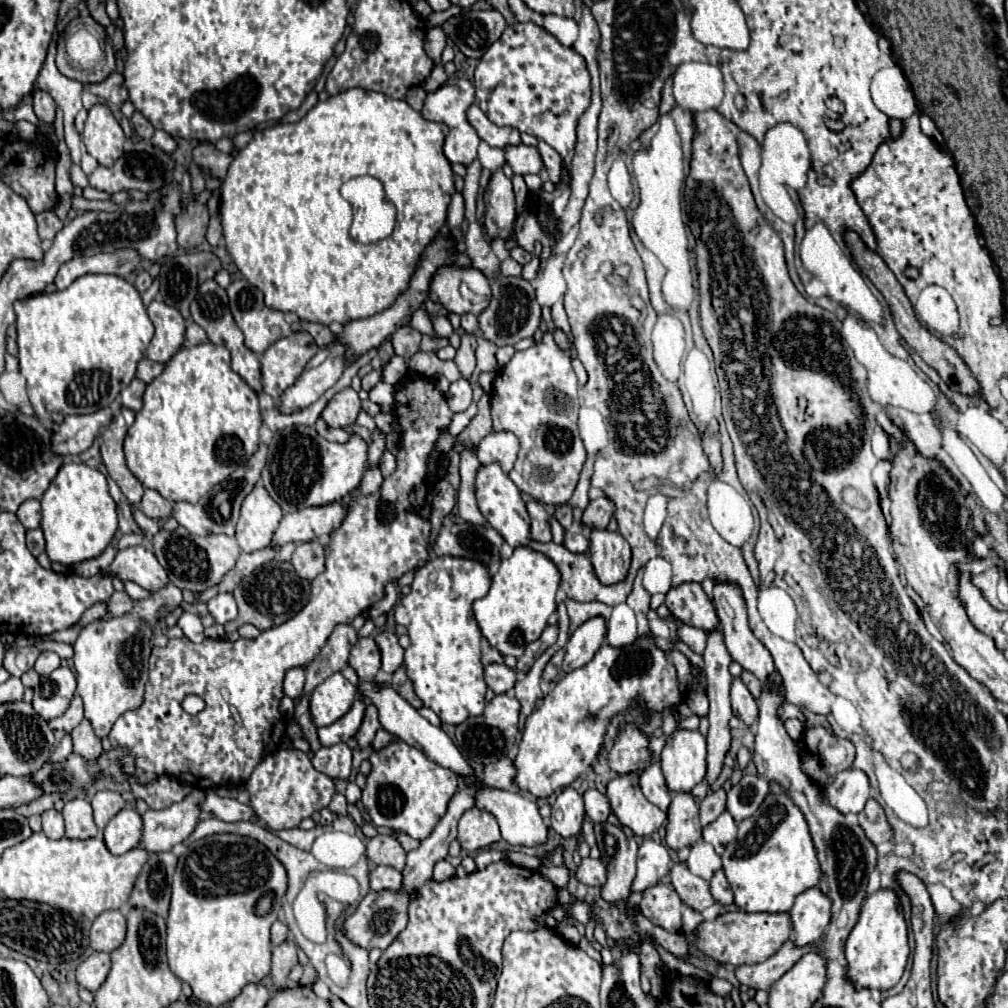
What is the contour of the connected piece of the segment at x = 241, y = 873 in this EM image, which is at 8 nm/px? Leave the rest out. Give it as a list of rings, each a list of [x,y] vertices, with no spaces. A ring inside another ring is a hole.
[[[212,834],[192,842],[188,852],[178,858],[168,916],[168,966],[182,982],[192,986],[196,998],[212,1006],[222,1006],[232,1002],[246,984],[260,982],[270,974],[270,926],[282,908],[286,884],[288,878],[282,862],[262,842],[248,836]]]

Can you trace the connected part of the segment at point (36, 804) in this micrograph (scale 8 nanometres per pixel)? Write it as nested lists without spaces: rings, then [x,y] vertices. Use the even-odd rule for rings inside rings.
[[[65,790],[57,791],[52,794],[45,794],[42,797],[38,798],[38,800],[35,800],[30,804],[24,804],[18,808],[15,808],[14,810],[16,810],[18,814],[21,814],[26,818],[29,818],[32,815],[41,814],[46,810],[52,809],[54,807],[54,803],[56,799],[62,798],[66,794],[67,794],[67,791]]]

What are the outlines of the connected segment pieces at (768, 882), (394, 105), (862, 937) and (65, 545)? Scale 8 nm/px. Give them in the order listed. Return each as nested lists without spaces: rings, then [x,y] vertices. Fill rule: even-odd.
[[[768,792],[762,806],[738,824],[738,838],[726,846],[722,868],[734,892],[734,904],[744,912],[788,912],[794,898],[820,880],[820,862],[808,822],[784,792]]]
[[[352,88],[318,102],[294,124],[278,124],[256,132],[246,148],[236,154],[222,182],[220,218],[234,264],[252,286],[264,292],[268,308],[294,312],[306,322],[346,324],[386,310],[408,288],[424,248],[446,224],[446,210],[456,188],[454,172],[442,150],[444,138],[440,122],[424,120],[404,100],[362,88]],[[360,174],[380,178],[398,210],[392,236],[368,246],[348,238],[352,210],[338,190],[348,178]]]
[[[878,890],[866,898],[860,918],[846,940],[844,954],[848,962],[848,978],[856,990],[888,990],[898,984],[910,954],[910,946],[906,920],[898,912],[898,900],[892,890]]]
[[[64,462],[56,478],[42,496],[40,528],[46,538],[46,554],[52,562],[72,566],[100,556],[114,540],[118,530],[116,502],[108,494],[106,476],[96,468],[76,462]]]

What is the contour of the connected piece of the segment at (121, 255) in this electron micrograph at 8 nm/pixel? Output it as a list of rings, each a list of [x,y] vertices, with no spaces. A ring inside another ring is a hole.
[[[122,248],[114,254],[100,252],[94,256],[78,256],[60,266],[54,284],[58,286],[58,290],[64,290],[84,274],[114,274],[120,278],[128,278],[136,270],[138,260],[140,256],[134,248]]]

